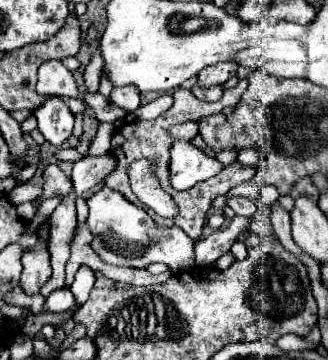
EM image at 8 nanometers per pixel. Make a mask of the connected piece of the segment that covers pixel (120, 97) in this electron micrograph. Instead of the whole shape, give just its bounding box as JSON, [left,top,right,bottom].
[110,86,140,114]

